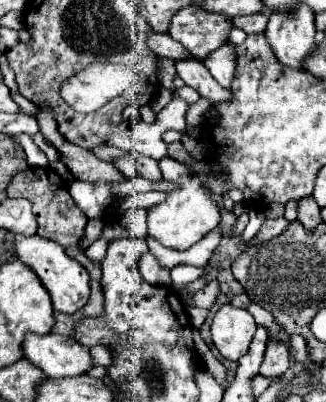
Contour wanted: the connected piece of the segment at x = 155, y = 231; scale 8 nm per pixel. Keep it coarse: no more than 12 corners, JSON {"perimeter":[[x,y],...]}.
{"perimeter":[[176,159],[162,177],[180,189],[148,209],[148,233],[184,251],[218,225],[200,177]]}

